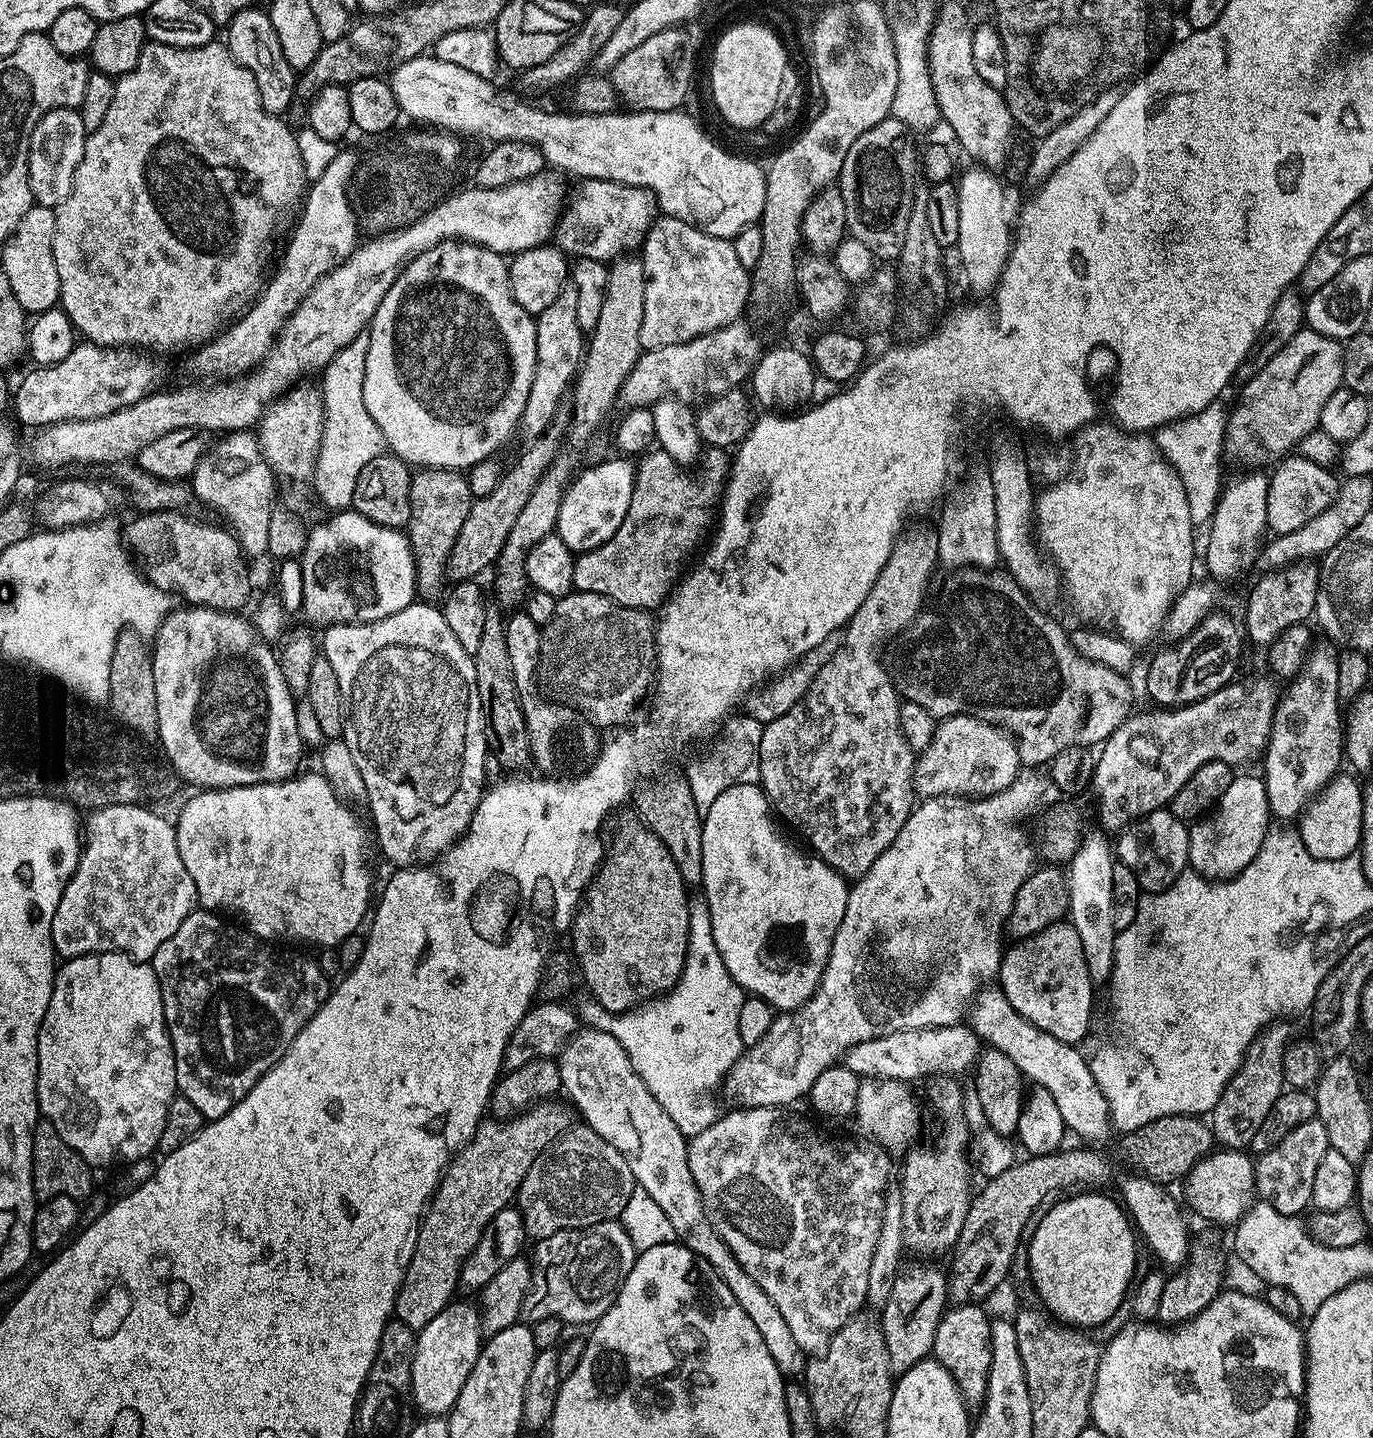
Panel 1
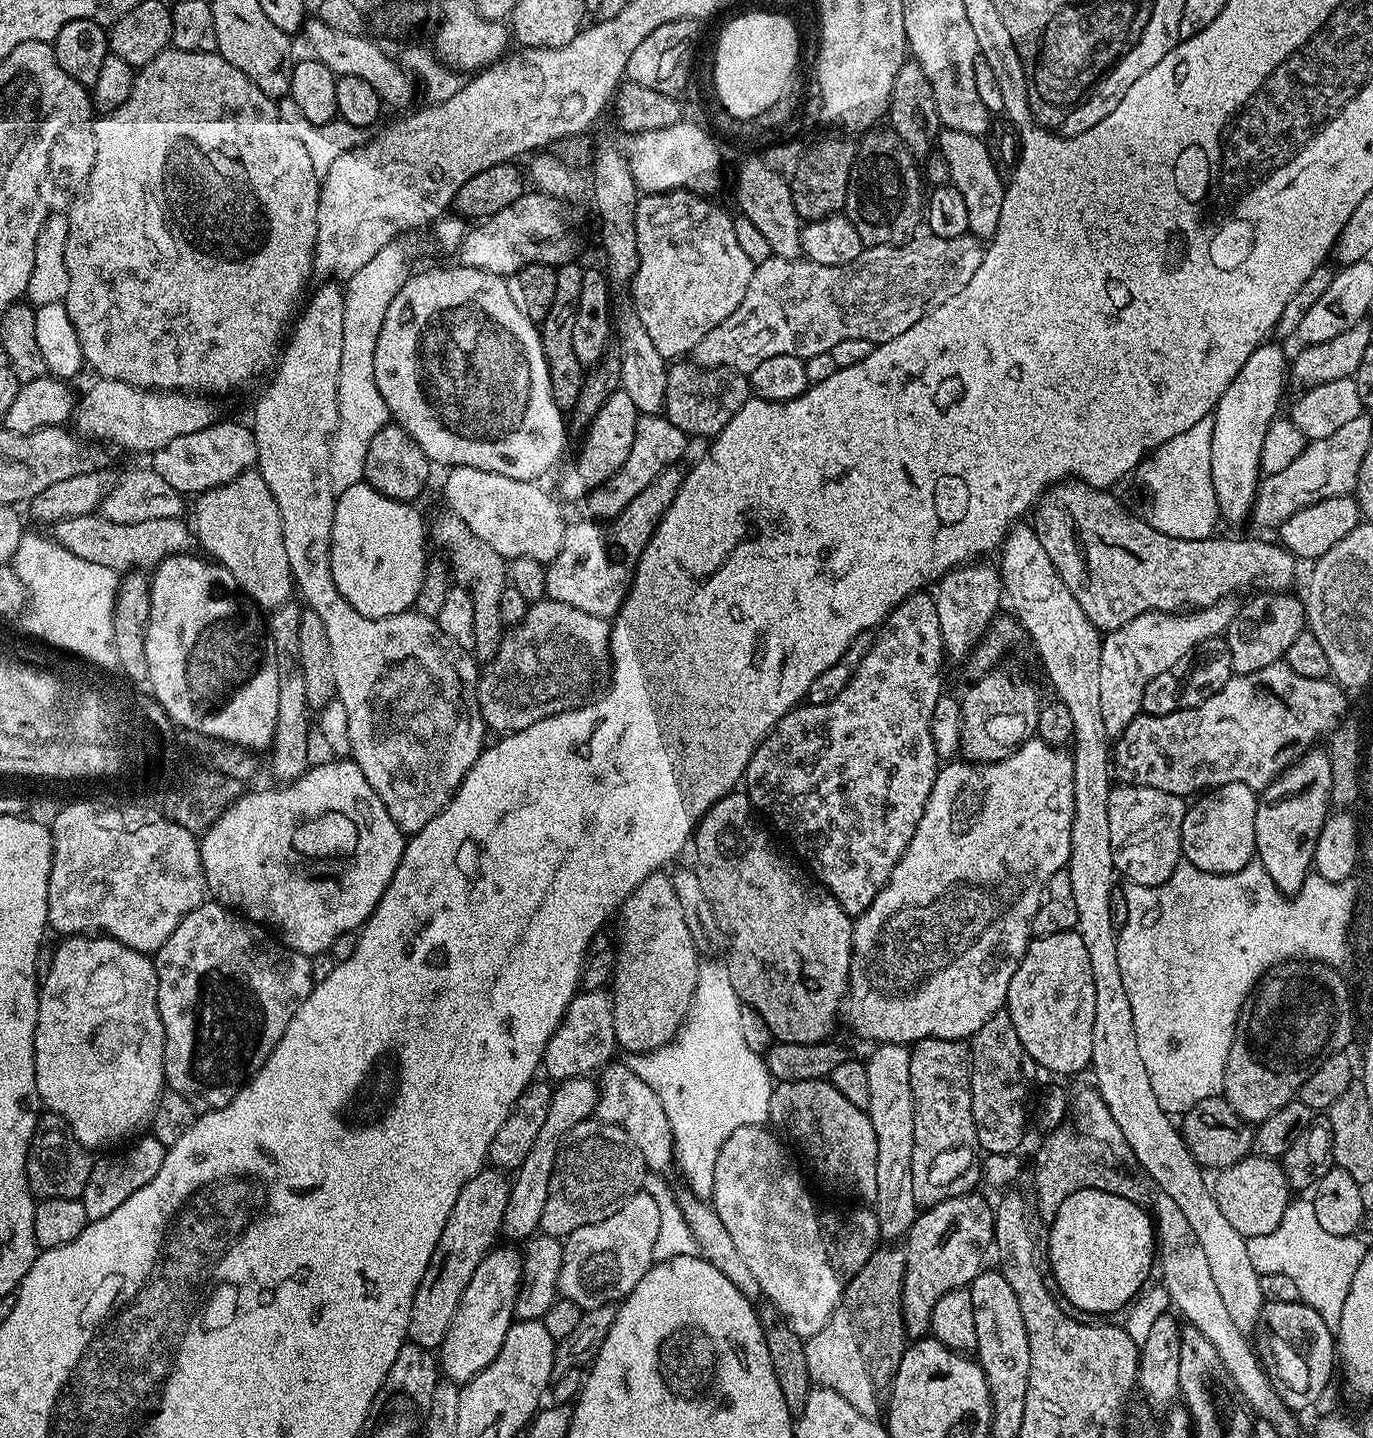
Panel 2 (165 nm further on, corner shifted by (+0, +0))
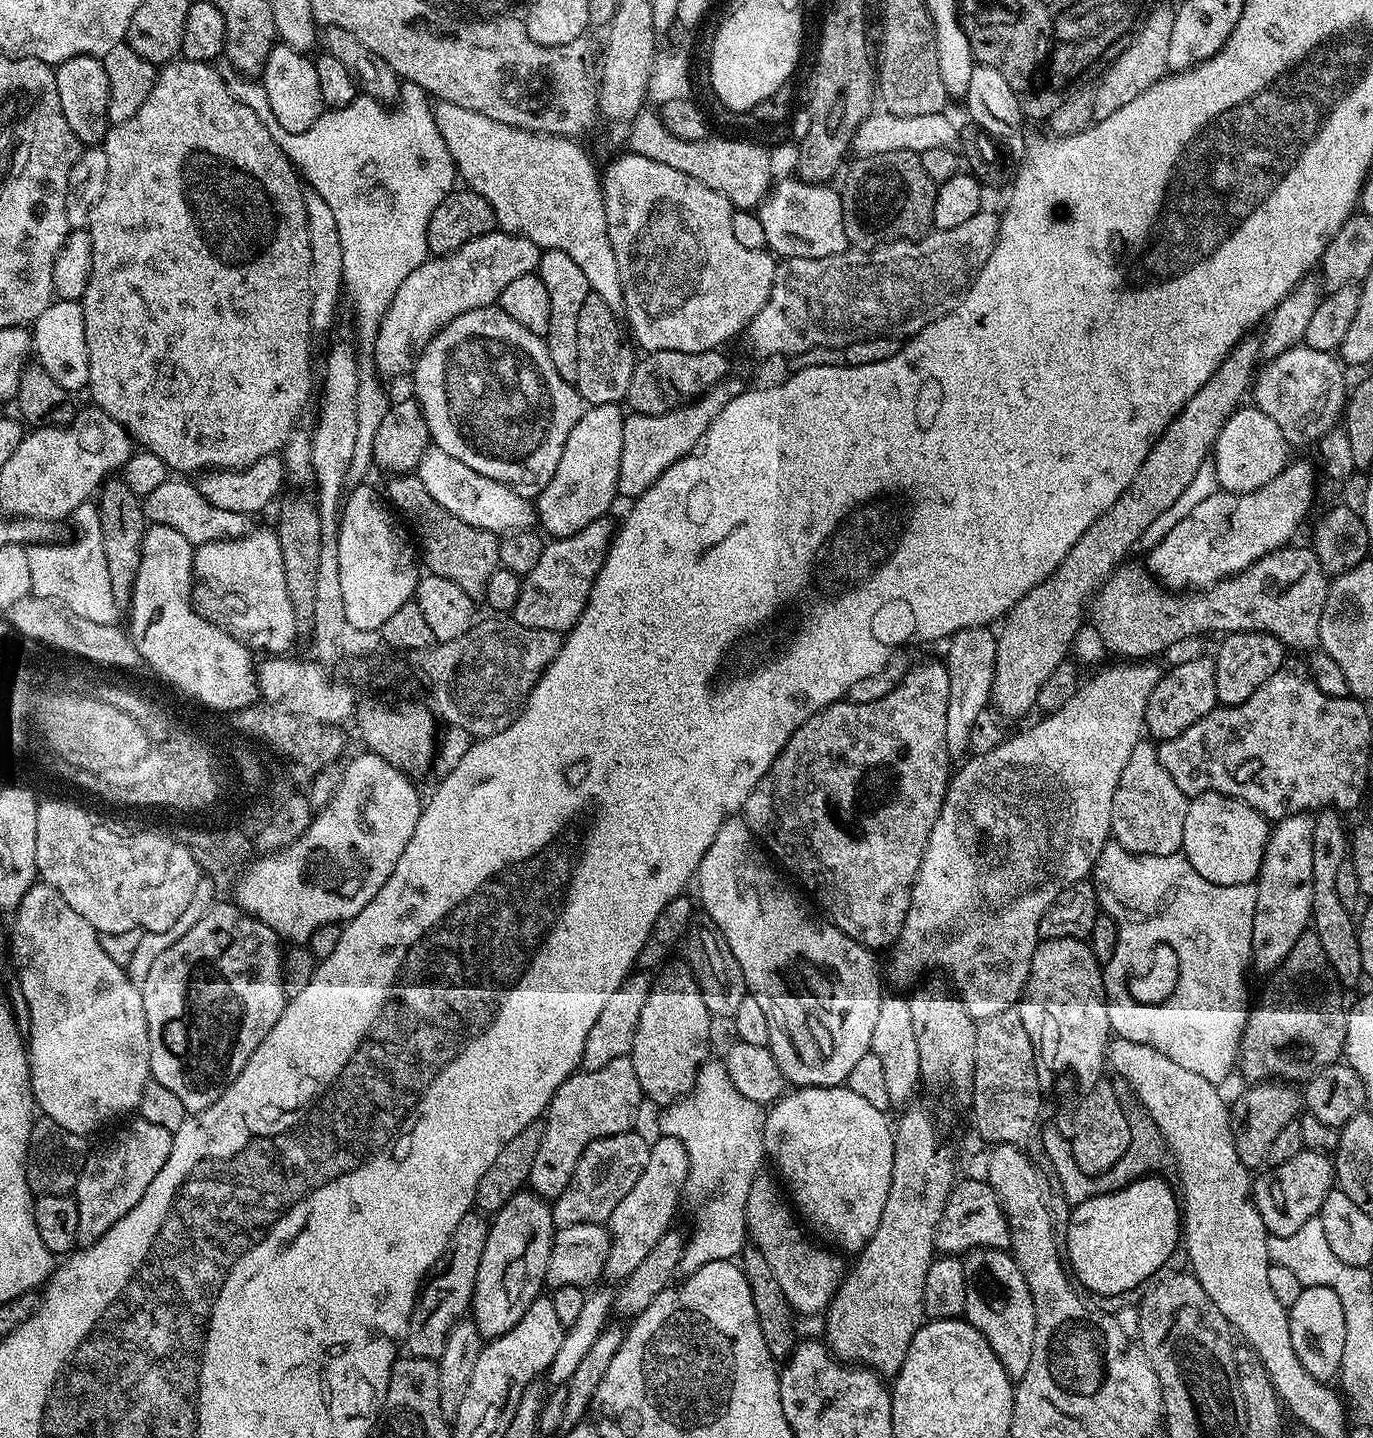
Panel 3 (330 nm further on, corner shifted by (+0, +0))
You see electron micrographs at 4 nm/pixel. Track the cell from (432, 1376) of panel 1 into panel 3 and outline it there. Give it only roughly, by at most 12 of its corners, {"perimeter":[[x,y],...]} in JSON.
{"perimeter":[[531,1190],[491,1217],[470,1305],[506,1334],[541,1295],[553,1235]]}

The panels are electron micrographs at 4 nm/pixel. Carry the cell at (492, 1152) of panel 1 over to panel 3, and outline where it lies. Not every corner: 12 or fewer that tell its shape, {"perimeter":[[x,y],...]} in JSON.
{"perimeter":[[469,1214],[416,1296],[407,1355],[439,1361],[469,1311],[489,1221]]}

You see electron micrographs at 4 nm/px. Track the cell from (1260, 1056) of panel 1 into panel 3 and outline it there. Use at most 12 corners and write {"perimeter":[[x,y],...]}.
{"perimeter":[[1314,930],[1267,977],[1238,1052],[1248,1082],[1343,1057],[1348,1008]]}

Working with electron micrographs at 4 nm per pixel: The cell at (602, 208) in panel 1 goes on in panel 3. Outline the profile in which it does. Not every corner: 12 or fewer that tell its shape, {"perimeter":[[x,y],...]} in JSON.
{"perimeter":[[493,230],[402,278],[374,347],[411,373],[458,314],[495,305],[541,251]]}

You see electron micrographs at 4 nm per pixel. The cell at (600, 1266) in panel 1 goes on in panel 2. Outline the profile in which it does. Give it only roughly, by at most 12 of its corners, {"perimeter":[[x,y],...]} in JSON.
{"perimeter":[[658,1205],[563,1237],[559,1295],[581,1310],[624,1301],[654,1263]]}

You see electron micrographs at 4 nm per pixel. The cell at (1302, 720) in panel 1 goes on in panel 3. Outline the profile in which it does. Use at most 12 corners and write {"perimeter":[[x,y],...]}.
{"perimeter":[[1315,819],[1269,831],[1252,963],[1271,974],[1309,931]]}

